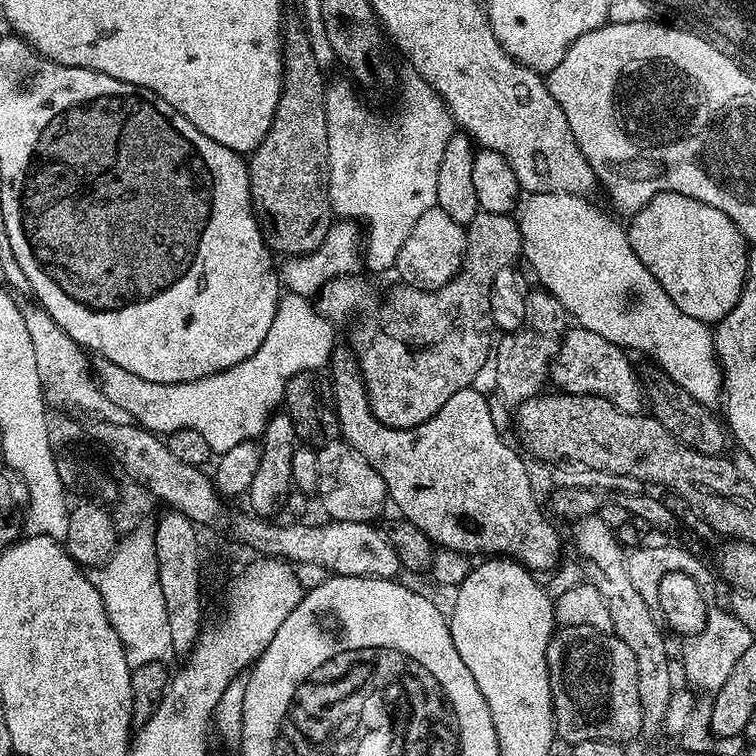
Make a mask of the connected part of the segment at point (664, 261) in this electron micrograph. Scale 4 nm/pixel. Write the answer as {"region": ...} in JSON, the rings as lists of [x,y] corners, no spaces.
{"region":[[[659,192],[629,220],[628,241],[634,254],[638,254],[638,262],[654,274],[682,314],[715,326],[734,310],[742,294],[750,244],[722,210],[686,194]]]}

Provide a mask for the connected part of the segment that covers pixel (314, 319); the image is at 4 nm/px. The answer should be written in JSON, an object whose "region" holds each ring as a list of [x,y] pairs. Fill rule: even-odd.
{"region":[[[288,292],[280,297],[274,322],[270,322],[270,331],[266,333],[266,338],[262,338],[262,346],[258,346],[258,350],[254,350],[250,358],[218,374],[210,374],[206,378],[181,384],[146,382],[146,378],[138,378],[138,374],[130,374],[130,370],[122,370],[122,366],[100,358],[97,359],[98,362],[95,361],[94,375],[102,394],[106,394],[106,398],[110,398],[114,406],[129,412],[133,421],[147,432],[167,434],[178,430],[198,430],[198,434],[202,434],[202,438],[210,442],[213,453],[219,454],[226,450],[234,450],[234,446],[247,440],[263,437],[266,422],[272,417],[273,412],[283,405],[284,391],[290,378],[294,378],[294,374],[323,369],[329,363],[332,350],[338,344],[332,328],[334,328],[333,323],[317,310],[315,303],[309,297]]]}

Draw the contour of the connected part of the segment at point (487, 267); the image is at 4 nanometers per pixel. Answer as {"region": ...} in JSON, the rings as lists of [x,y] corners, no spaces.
{"region":[[[483,210],[466,225],[468,244],[464,248],[464,267],[446,286],[441,288],[413,288],[401,283],[384,300],[376,320],[364,320],[352,332],[350,347],[356,353],[360,377],[368,389],[370,410],[391,428],[413,428],[426,422],[458,390],[472,387],[475,374],[485,365],[486,356],[494,351],[494,325],[491,318],[491,284],[497,274],[511,269],[522,256],[524,243],[520,237],[520,225],[509,214],[494,214]]]}

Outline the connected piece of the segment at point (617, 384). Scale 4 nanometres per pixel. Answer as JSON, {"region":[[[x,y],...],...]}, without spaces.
{"region":[[[572,326],[563,333],[562,339],[559,341],[557,354],[551,362],[551,383],[556,383],[561,393],[569,396],[597,396],[598,398],[606,398],[606,402],[610,402],[614,406],[618,406],[618,410],[623,412],[640,412],[645,407],[644,390],[640,386],[640,377],[637,369],[632,369],[632,364],[628,361],[629,353],[625,349],[620,348],[614,342],[606,342],[606,338],[602,338],[602,334],[594,334],[594,330],[586,330],[579,326]]]}

